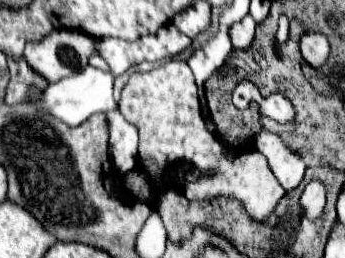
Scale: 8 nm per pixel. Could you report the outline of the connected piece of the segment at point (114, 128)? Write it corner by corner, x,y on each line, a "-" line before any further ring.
106,113
109,124
108,152
119,174
125,174
137,166
137,128
131,126
121,113

